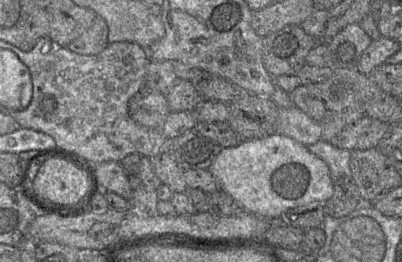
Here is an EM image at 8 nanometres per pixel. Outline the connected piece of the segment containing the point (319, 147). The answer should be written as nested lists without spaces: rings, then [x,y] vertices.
[[[320,140],[307,146],[310,152],[326,162],[333,179],[351,180],[350,158],[351,151],[342,149],[334,143]]]

